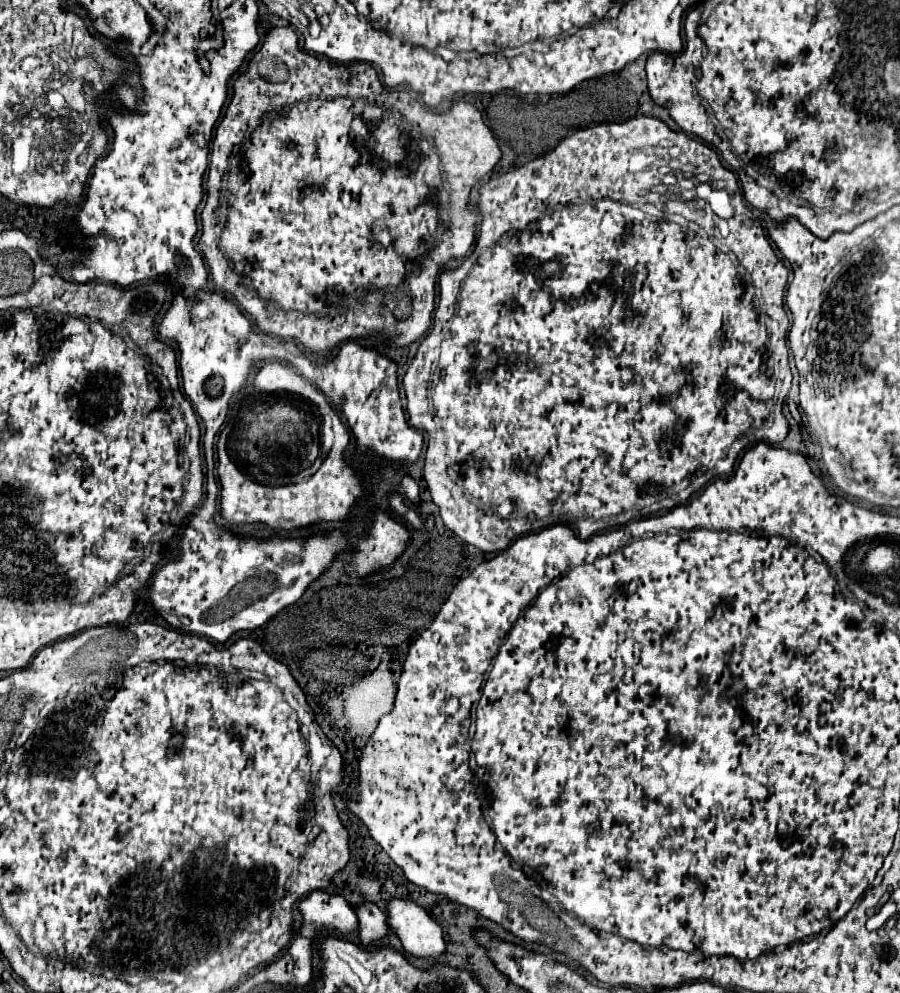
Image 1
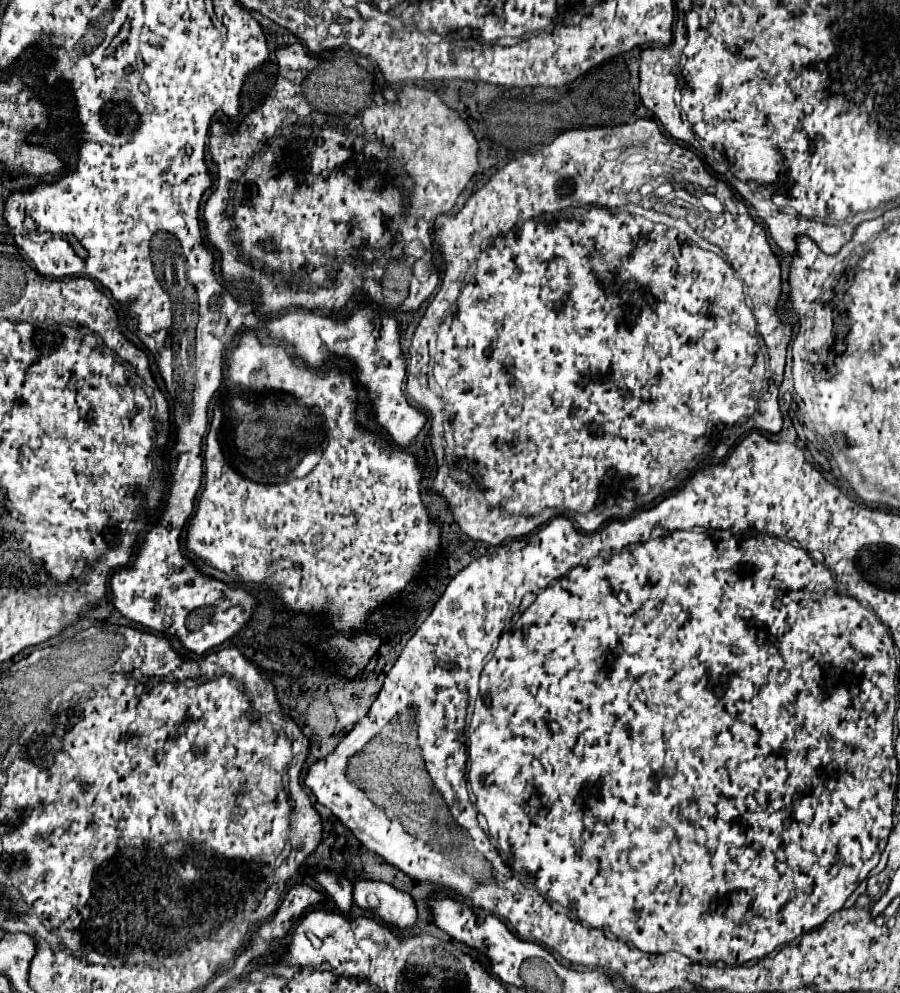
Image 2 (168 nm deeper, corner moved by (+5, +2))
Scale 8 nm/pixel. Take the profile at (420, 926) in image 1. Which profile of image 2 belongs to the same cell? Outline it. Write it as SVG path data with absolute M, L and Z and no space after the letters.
M355 881L353 901L361 909L379 917L383 923L393 923L401 929L411 927L417 921L417 909L411 895L383 881Z

